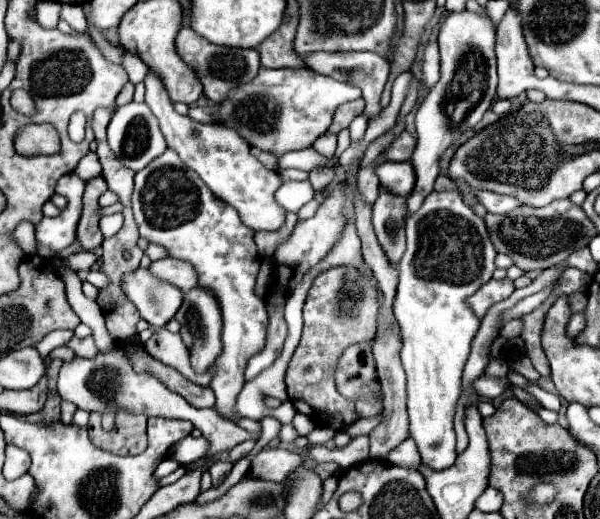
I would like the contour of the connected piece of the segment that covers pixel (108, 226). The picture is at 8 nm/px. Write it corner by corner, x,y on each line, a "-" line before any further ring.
115,213
115,215
107,215
107,217
101,217
99,221
99,229
103,233
103,237
111,237
115,235
123,225
123,215
121,213

